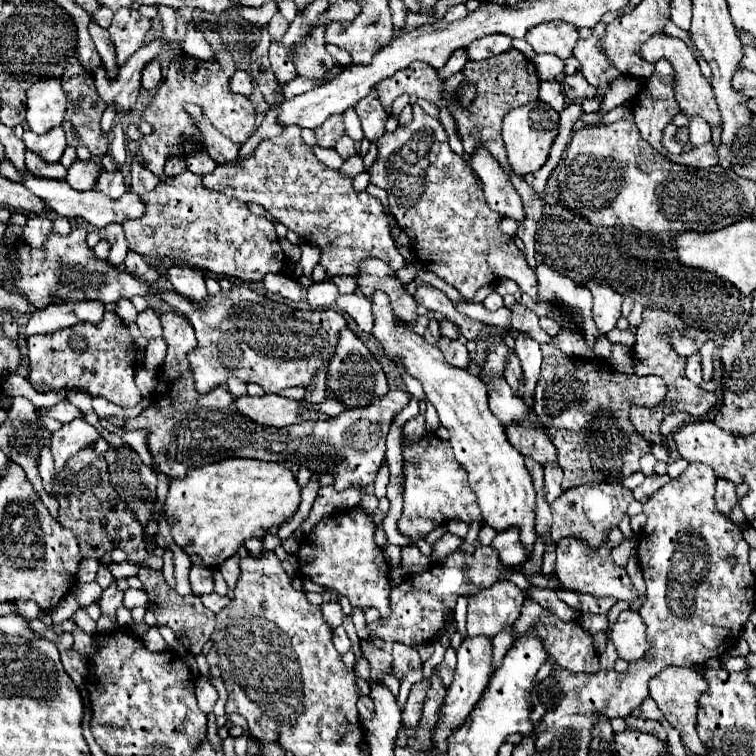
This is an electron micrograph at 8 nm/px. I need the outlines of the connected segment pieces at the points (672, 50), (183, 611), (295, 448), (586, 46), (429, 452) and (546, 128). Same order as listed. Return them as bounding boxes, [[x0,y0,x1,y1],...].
[[640,33,720,127],[136,567,216,655],[120,309,410,491],[574,21,620,91],[398,433,483,545],[502,99,560,175]]

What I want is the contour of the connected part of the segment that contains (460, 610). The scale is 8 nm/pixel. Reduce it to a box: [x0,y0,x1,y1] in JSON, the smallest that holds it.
[454,595,468,637]

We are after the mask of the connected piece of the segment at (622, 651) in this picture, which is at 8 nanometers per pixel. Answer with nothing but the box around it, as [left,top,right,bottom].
[610,611,648,663]

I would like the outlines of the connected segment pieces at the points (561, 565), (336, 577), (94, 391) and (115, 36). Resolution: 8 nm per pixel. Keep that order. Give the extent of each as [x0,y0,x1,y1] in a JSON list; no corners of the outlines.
[[556,539,638,601],[296,507,390,621],[28,311,140,407],[108,9,150,67]]

